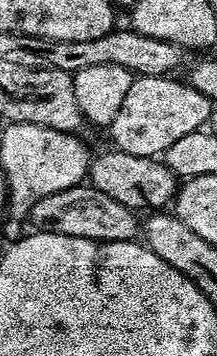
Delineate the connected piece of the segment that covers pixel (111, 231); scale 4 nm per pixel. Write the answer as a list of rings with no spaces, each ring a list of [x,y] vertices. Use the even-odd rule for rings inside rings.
[[[80,186],[61,190],[57,194],[49,194],[49,198],[41,198],[32,206],[30,223],[41,232],[80,236],[90,240],[105,242],[125,242],[135,240],[141,232],[141,220],[132,209],[121,206],[109,194],[101,194],[101,190],[90,186]]]

